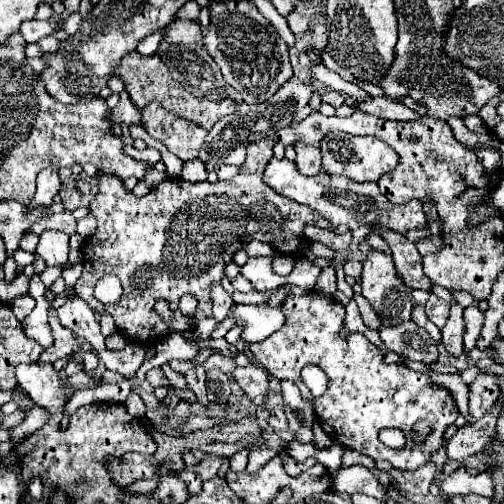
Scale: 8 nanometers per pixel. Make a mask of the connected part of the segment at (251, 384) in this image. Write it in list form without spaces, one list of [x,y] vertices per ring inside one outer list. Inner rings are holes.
[[[251,362],[245,368],[237,368],[233,372],[233,378],[255,404],[263,404],[263,400],[269,394],[269,378],[263,368],[259,368],[257,364]]]

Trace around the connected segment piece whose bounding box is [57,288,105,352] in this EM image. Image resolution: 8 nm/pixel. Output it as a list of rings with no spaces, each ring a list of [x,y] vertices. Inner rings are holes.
[[[67,288],[67,292],[69,292],[67,304],[57,310],[61,324],[65,328],[73,330],[77,336],[85,338],[89,344],[93,344],[93,348],[97,348],[97,352],[101,352],[105,348],[105,336],[101,334],[99,322],[95,320],[91,308],[81,298],[71,296],[73,288]]]

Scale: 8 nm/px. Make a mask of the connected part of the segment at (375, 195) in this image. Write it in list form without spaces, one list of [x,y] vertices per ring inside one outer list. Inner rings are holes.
[[[271,158],[271,162],[265,166],[263,182],[267,186],[271,186],[277,194],[313,208],[327,222],[331,222],[335,226],[343,224],[343,226],[355,230],[363,224],[367,224],[367,226],[369,224],[381,224],[381,226],[391,228],[403,236],[407,234],[407,230],[427,226],[427,218],[425,218],[425,212],[423,212],[419,200],[411,200],[403,206],[395,206],[385,196],[381,196],[379,186],[373,182],[357,184],[357,182],[343,178],[343,176],[327,176],[325,172],[319,172],[315,176],[303,176],[303,174],[299,174],[295,162],[287,160],[287,158],[283,158],[283,160]]]

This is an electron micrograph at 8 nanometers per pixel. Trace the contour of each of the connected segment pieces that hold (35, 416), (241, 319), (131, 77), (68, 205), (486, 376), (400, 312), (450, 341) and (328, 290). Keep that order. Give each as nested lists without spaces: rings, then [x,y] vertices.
[[[31,406],[31,408],[25,408],[25,418],[19,426],[11,428],[9,430],[9,440],[15,444],[15,442],[21,442],[23,438],[31,436],[35,430],[39,430],[41,426],[45,426],[45,422],[49,420],[49,414],[39,408],[39,406]]]
[[[283,302],[277,306],[261,304],[261,306],[243,306],[235,304],[229,314],[237,316],[239,326],[243,326],[243,340],[253,344],[253,342],[263,342],[269,338],[273,332],[277,332],[285,324],[285,314],[281,310]]]
[[[137,52],[127,54],[121,64],[115,70],[115,76],[123,80],[125,90],[129,92],[131,102],[143,110],[143,106],[147,106],[149,102],[159,102],[165,110],[169,110],[173,116],[185,118],[191,124],[197,124],[205,130],[211,130],[215,126],[215,122],[225,116],[225,102],[217,102],[217,100],[207,100],[207,98],[193,98],[193,94],[189,94],[177,80],[173,80],[173,76],[169,74],[169,68],[165,66],[165,62],[161,62],[161,58],[157,58],[157,54],[153,58],[145,58]]]
[[[72,175],[69,180],[65,180],[61,184],[61,202],[65,206],[65,210],[75,210],[75,208],[81,208],[81,206],[89,206],[91,200],[95,198],[97,194],[97,178],[93,176],[91,178],[91,184],[93,184],[93,192],[89,196],[81,196],[75,188],[75,182],[77,182],[76,175]]]
[[[481,372],[471,384],[469,384],[469,412],[471,422],[477,422],[501,396],[497,376],[489,372]]]
[[[371,252],[361,272],[363,296],[371,302],[383,326],[399,326],[411,318],[413,302],[409,288],[397,278],[395,264],[389,254]]]
[[[453,304],[451,306],[451,314],[447,318],[447,324],[441,330],[441,342],[445,344],[445,348],[459,356],[463,354],[463,334],[465,334],[465,320],[463,320],[463,306]]]
[[[327,266],[323,268],[323,272],[321,272],[313,290],[319,292],[319,294],[325,294],[325,296],[333,296],[333,294],[337,292],[335,280],[337,280],[337,278],[335,278],[335,268]]]

